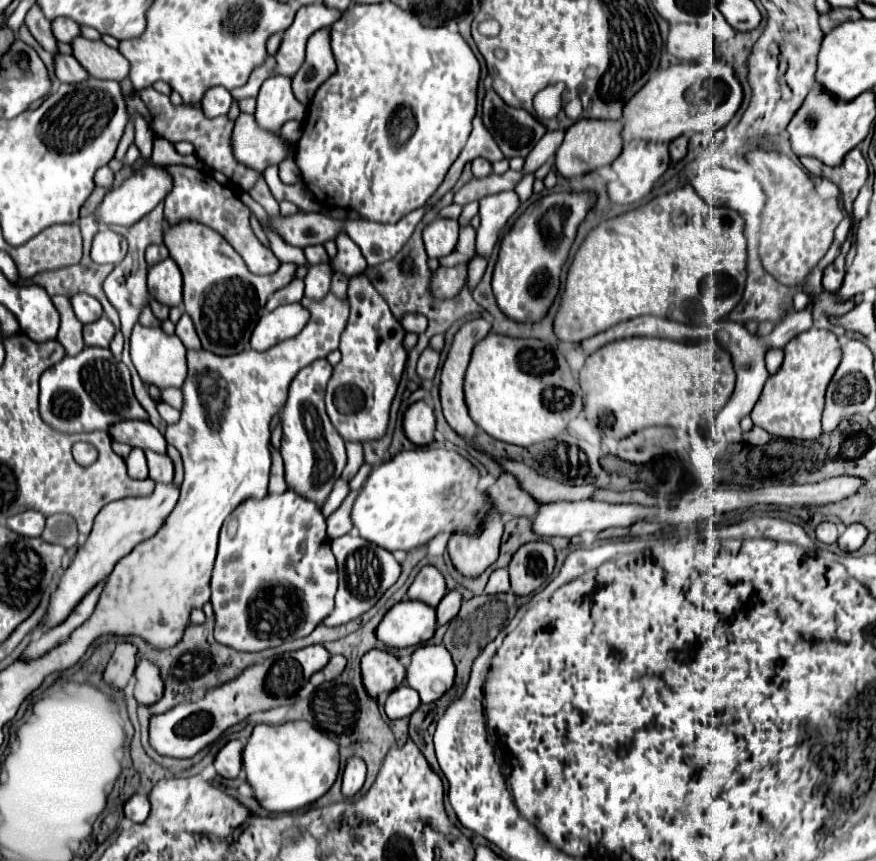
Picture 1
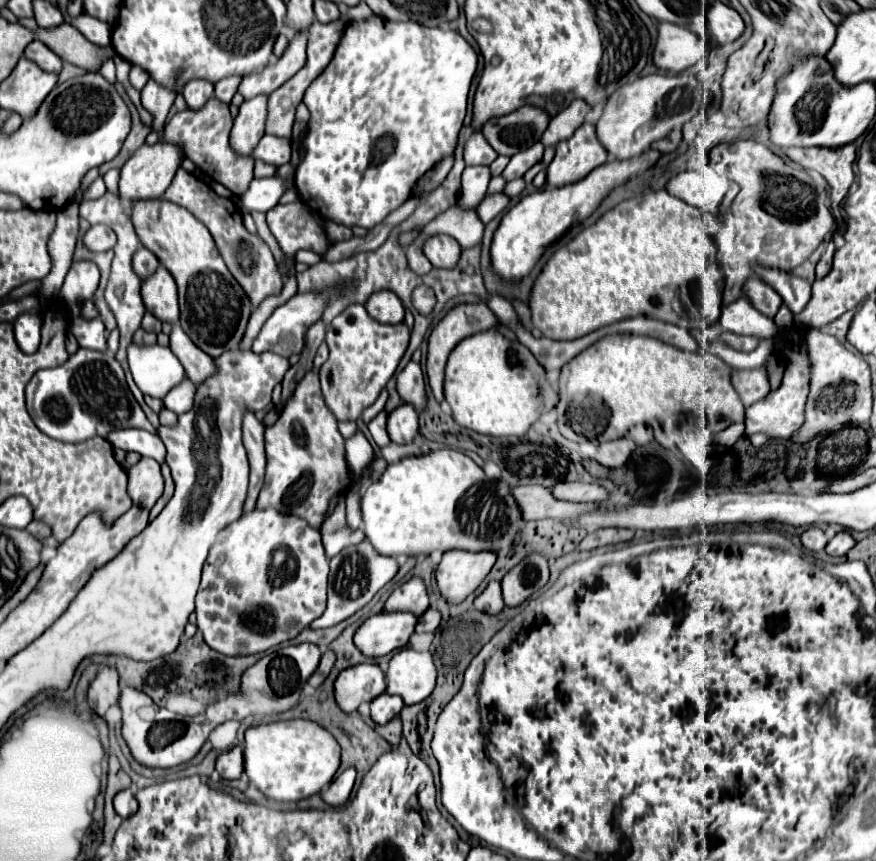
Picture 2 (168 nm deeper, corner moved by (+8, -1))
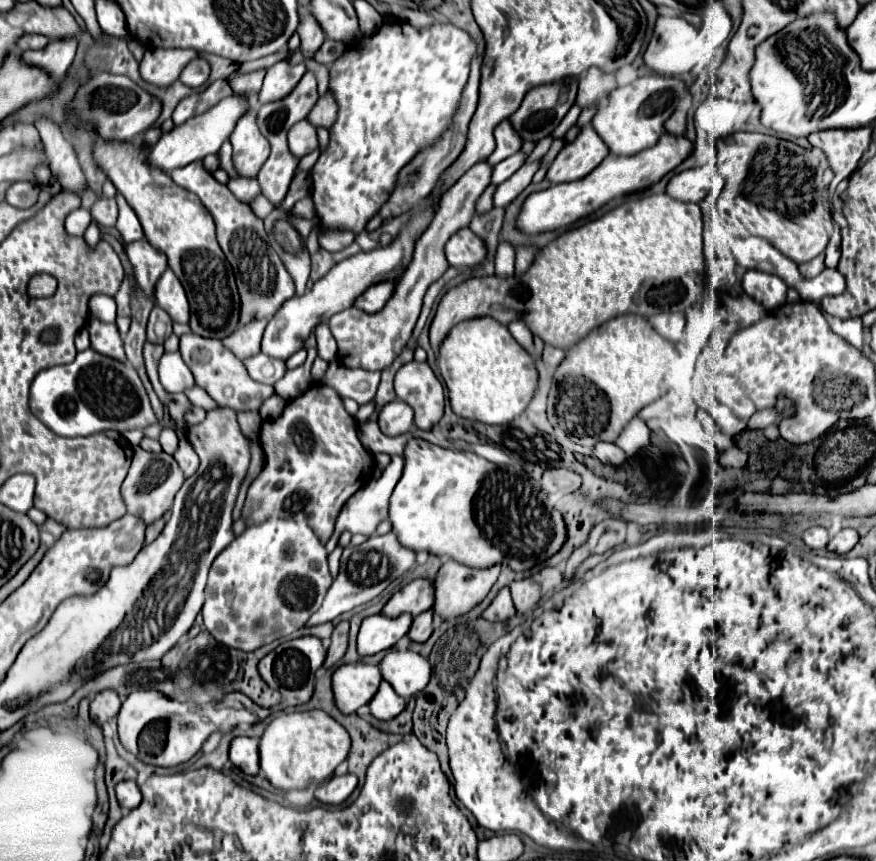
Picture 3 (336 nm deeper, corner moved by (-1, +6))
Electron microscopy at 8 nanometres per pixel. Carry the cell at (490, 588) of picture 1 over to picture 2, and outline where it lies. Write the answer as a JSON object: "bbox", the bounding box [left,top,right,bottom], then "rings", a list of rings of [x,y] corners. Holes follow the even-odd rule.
{"bbox":[474,581,504,615],"rings":[[[490,581],[488,587],[482,591],[482,595],[476,597],[474,601],[474,609],[490,613],[490,615],[498,615],[504,609],[504,601],[502,601],[502,589],[498,581]]]}

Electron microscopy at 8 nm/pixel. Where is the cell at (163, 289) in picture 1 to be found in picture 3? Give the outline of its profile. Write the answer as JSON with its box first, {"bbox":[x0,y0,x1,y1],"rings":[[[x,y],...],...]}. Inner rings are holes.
{"bbox":[155,268,189,322],"rings":[[[171,268],[165,270],[155,286],[155,302],[171,316],[173,322],[189,322],[189,302],[185,296],[185,288]]]}

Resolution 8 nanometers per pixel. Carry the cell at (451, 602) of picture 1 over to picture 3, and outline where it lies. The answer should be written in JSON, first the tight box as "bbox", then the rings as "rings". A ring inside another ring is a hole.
{"bbox":[409,610,435,642],"rings":[[[427,610],[421,616],[415,616],[411,630],[409,630],[409,638],[415,642],[425,642],[433,632],[433,620],[435,620],[433,610]]]}

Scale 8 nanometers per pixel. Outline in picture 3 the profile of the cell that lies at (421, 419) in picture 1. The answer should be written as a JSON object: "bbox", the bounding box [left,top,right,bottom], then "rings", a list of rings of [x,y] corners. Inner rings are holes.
{"bbox":[379,400,415,436],"rings":[[[395,400],[395,402],[381,408],[379,426],[387,436],[401,436],[415,426],[413,424],[413,410],[409,408],[409,404]]]}

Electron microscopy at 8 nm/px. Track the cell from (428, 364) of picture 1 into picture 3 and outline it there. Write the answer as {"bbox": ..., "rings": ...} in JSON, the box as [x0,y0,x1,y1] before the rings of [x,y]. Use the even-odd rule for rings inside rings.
{"bbox":[395,362,443,430],"rings":[[[409,362],[395,376],[397,398],[415,412],[415,426],[431,430],[443,416],[443,386],[427,362]]]}

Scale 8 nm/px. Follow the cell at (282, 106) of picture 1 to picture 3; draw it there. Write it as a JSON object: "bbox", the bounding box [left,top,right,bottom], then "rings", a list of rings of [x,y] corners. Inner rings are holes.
{"bbox":[229,106,269,178],"rings":[[[257,106],[249,108],[229,136],[233,144],[233,164],[245,178],[255,178],[269,156],[269,142],[257,126]]]}

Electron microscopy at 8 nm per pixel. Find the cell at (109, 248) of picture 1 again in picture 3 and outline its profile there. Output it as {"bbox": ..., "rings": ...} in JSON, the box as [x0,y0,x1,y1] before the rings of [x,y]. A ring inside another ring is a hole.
{"bbox":[91,198,117,228],"rings":[[[101,198],[93,208],[91,216],[95,222],[99,222],[105,228],[113,228],[117,222],[117,204],[115,198]]]}

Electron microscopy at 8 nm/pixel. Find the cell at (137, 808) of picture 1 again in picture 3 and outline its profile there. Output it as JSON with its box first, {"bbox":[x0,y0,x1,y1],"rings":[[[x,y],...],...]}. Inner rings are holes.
{"bbox":[115,780,141,810],"rings":[[[133,780],[119,782],[115,790],[117,790],[117,800],[123,810],[133,810],[141,804],[141,790],[139,790],[137,782],[133,782]]]}

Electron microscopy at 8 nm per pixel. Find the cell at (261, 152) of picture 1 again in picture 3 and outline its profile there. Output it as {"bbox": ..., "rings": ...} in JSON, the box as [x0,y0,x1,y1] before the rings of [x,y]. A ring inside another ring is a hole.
{"bbox":[287,120,317,158],"rings":[[[307,120],[297,122],[287,134],[287,142],[289,142],[289,150],[291,150],[293,156],[301,158],[301,156],[309,154],[311,150],[317,148],[315,126],[311,126]]]}

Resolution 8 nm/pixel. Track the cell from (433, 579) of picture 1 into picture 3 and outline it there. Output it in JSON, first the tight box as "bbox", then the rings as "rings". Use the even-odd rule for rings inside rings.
{"bbox":[383,578,435,618],"rings":[[[417,578],[391,596],[391,600],[383,608],[383,614],[391,616],[391,618],[399,616],[401,612],[409,612],[411,616],[419,616],[421,612],[433,608],[433,604],[435,604],[433,592],[435,592],[435,588],[433,588],[431,580]]]}

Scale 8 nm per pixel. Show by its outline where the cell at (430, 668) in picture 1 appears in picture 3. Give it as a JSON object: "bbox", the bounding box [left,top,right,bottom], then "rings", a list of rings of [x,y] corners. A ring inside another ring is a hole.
{"bbox":[379,650,433,698],"rings":[[[391,650],[379,664],[383,678],[393,686],[403,698],[419,694],[425,684],[429,684],[433,668],[425,656],[413,650]]]}

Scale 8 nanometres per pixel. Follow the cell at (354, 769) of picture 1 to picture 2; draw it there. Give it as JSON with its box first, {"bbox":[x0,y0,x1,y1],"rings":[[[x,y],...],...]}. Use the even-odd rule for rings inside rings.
{"bbox":[320,767,356,807],"rings":[[[352,767],[346,769],[342,775],[338,775],[338,777],[328,785],[328,789],[324,789],[324,791],[320,793],[322,801],[328,803],[328,805],[332,805],[332,807],[344,805],[344,803],[348,801],[348,797],[350,797],[354,779],[356,779],[356,771],[352,771]]]}

